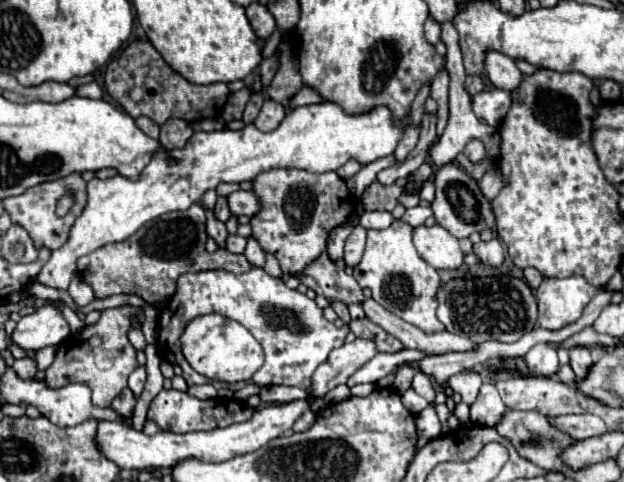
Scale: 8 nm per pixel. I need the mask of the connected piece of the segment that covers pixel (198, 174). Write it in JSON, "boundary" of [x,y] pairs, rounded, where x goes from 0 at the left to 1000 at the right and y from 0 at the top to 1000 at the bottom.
{"boundary":[[[521,210],[463,230],[454,255],[431,276],[415,272],[402,255],[383,272],[354,268],[338,276],[309,276],[293,309],[268,313],[255,305],[220,376],[197,363],[143,376],[143,417],[133,446],[114,471],[111,500],[82,525],[79,541],[59,571],[59,583],[85,600],[107,600],[123,566],[123,533],[171,504],[207,496],[229,463],[252,454],[261,442],[303,434],[309,421],[322,417],[329,396],[345,392],[351,380],[405,376],[412,363],[444,346],[521,359],[540,355],[559,330],[572,330],[588,342],[601,330],[620,326],[633,313],[652,259],[659,259],[659,243],[630,247],[620,222],[601,222],[585,239],[566,243],[556,239],[540,214]]]}

